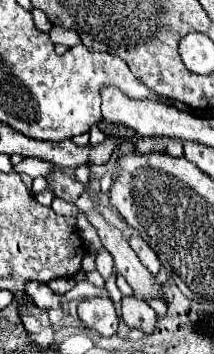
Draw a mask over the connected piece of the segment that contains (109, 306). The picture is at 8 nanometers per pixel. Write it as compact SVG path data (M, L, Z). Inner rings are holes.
M91 298L83 300L77 308L79 318L83 324L91 330L95 330L101 336L113 336L117 332L117 314L115 306L107 298Z

